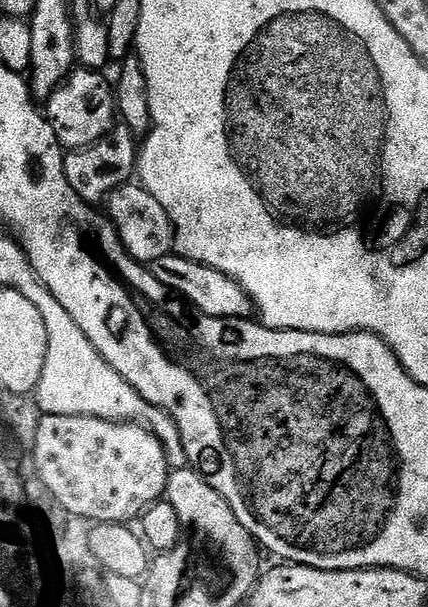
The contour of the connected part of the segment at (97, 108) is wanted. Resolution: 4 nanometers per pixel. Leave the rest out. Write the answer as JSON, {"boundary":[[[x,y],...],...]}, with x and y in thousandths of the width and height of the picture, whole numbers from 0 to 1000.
{"boundary":[[[173,110],[161,127],[117,155],[103,173],[100,185],[114,193],[119,214],[129,214],[129,227],[138,227],[145,244],[161,250],[180,250],[231,234],[269,208],[276,181],[266,140],[245,124],[236,115]]]}

